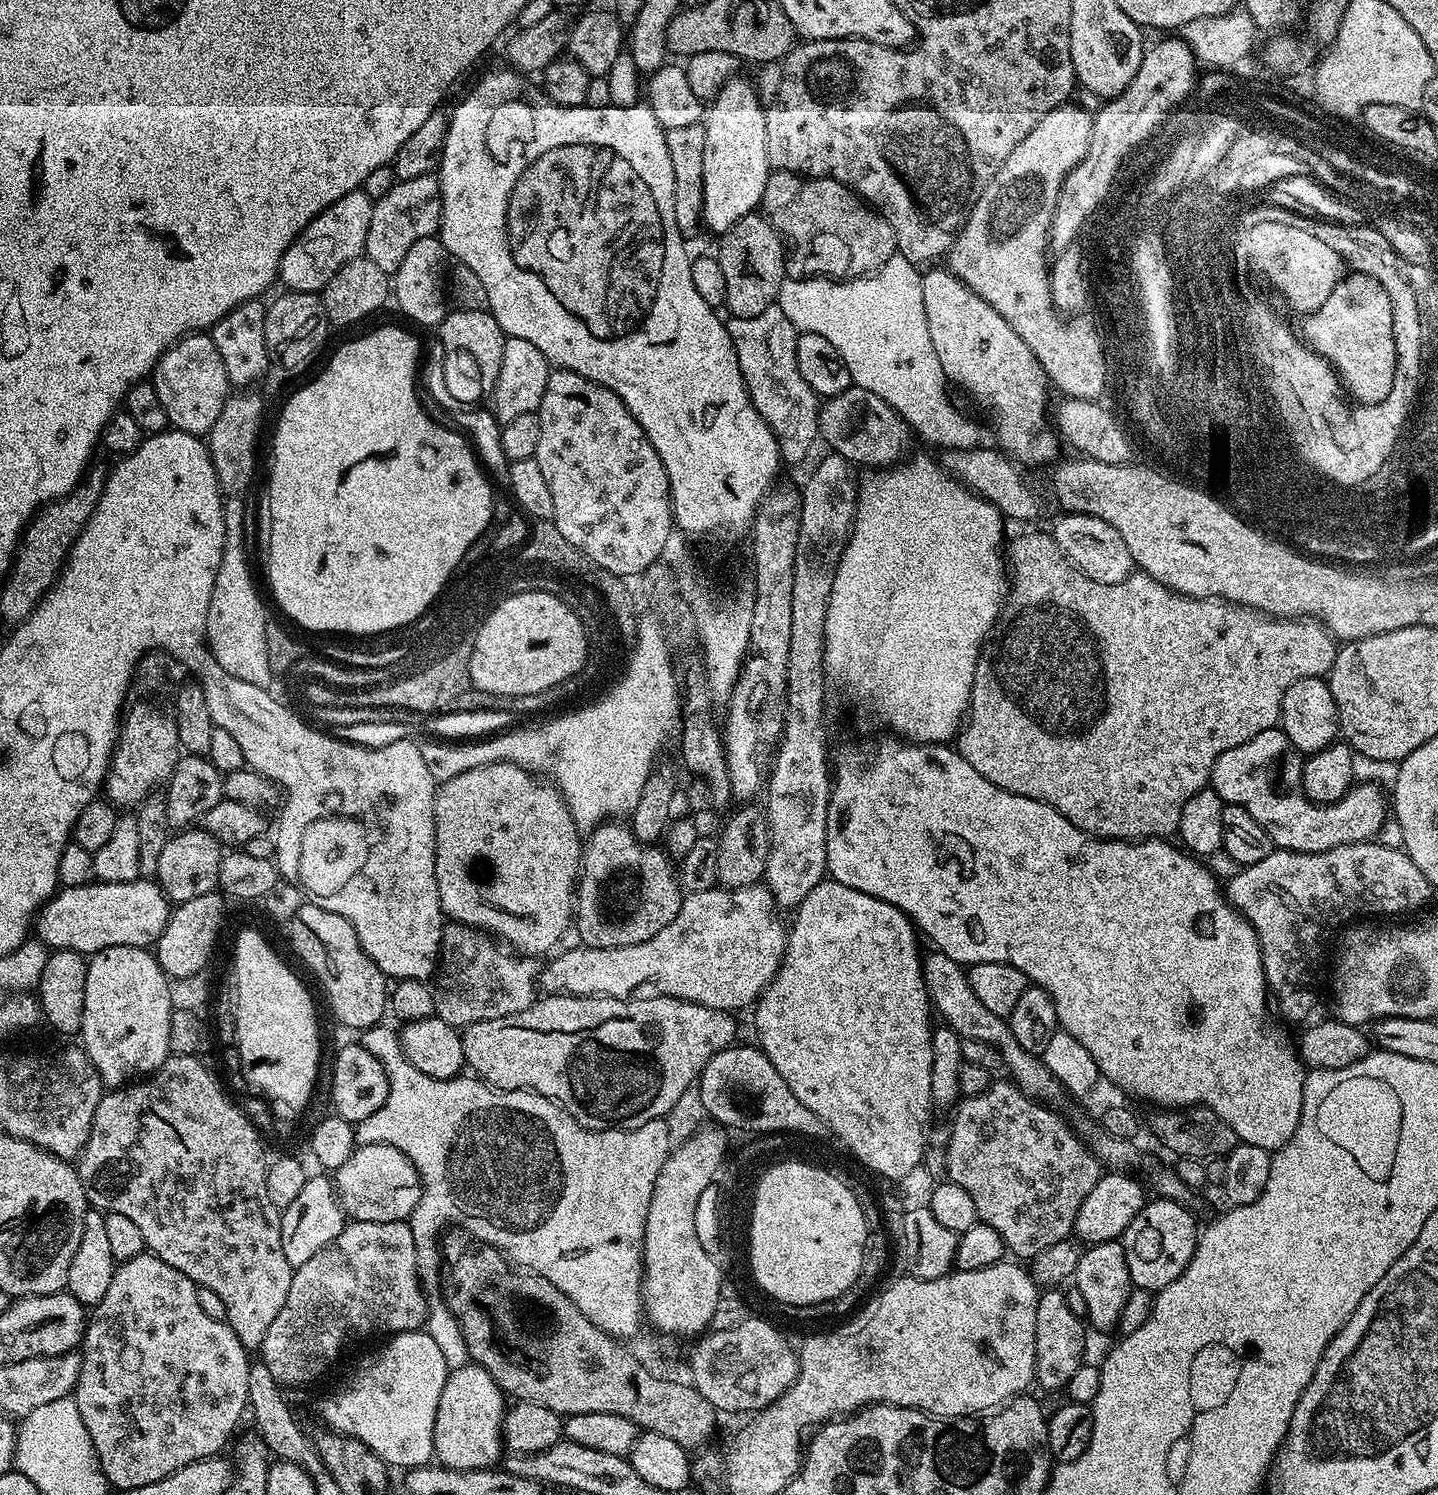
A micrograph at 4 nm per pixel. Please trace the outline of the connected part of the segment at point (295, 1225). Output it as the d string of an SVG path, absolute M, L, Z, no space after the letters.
M309 1175L306 1186L280 1213L280 1229L282 1230L282 1250L286 1253L286 1262L290 1262L293 1270L302 1266L302 1262L310 1262L320 1251L344 1229L346 1213L336 1198L333 1181L324 1176Z

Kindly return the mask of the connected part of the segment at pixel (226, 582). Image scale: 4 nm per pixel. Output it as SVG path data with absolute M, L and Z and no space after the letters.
M228 498L224 502L224 549L214 578L214 594L210 598L206 644L222 670L234 678L242 678L247 684L268 686L274 680L266 654L266 626L270 616L264 613L264 604L252 581L248 548L244 545L244 504L240 500L243 499Z

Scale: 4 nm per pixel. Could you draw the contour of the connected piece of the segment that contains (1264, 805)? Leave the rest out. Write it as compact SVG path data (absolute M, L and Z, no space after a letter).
M1279 727L1262 730L1262 734L1254 734L1250 742L1242 742L1242 746L1234 746L1234 750L1226 750L1214 762L1210 787L1220 795L1225 804L1242 806L1254 814L1254 822L1266 830L1277 849L1286 852L1325 852L1334 850L1334 846L1357 844L1363 840L1373 839L1385 826L1384 808L1386 812L1386 796L1380 793L1379 783L1357 783L1342 799L1334 804L1316 804L1308 799L1302 786L1301 753L1286 738Z

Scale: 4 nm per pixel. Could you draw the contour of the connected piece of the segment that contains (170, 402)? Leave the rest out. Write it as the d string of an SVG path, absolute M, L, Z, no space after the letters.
M203 331L185 334L170 345L150 373L150 382L166 410L169 425L177 432L189 432L203 437L218 422L222 406L230 395L230 385L222 354L214 346L211 335Z

